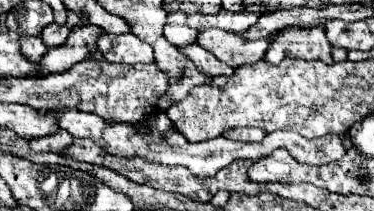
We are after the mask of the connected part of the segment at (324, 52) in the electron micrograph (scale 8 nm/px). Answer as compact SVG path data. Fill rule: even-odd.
M285 27L277 35L269 37L269 49L265 53L265 61L279 63L285 57L305 59L305 61L321 60L333 64L331 43L325 37L325 27L313 29L299 29L299 27Z

